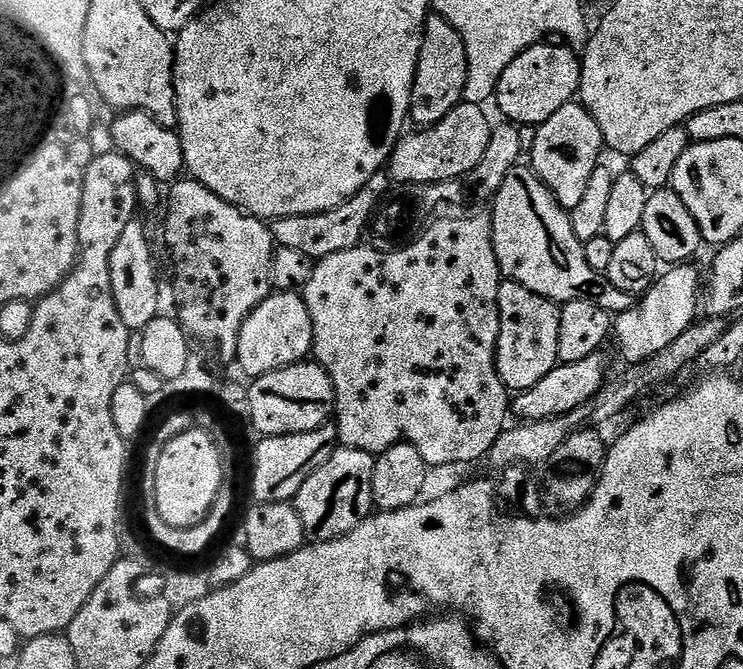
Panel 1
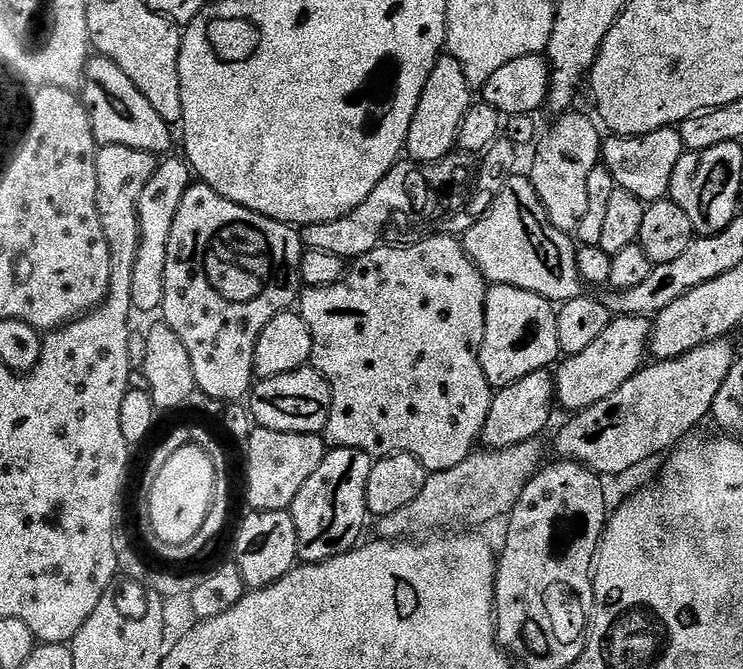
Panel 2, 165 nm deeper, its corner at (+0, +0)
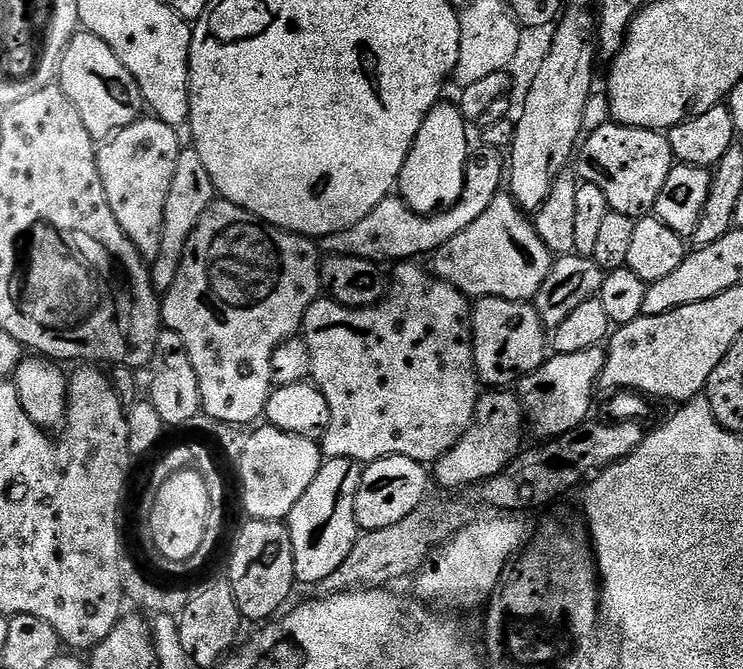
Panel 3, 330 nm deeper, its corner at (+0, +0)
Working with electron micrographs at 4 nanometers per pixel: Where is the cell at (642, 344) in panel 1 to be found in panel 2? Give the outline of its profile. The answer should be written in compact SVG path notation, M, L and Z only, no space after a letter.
M649 317L613 318L610 326L606 326L606 330L602 330L602 335L591 346L586 346L582 354L567 357L555 369L554 396L558 404L561 404L568 414L575 414L602 402L602 398L610 398L610 394L614 394L614 390L618 390L622 382L626 382L635 372L640 371L642 361L645 359L644 352L646 356L650 348L651 334L652 324Z

